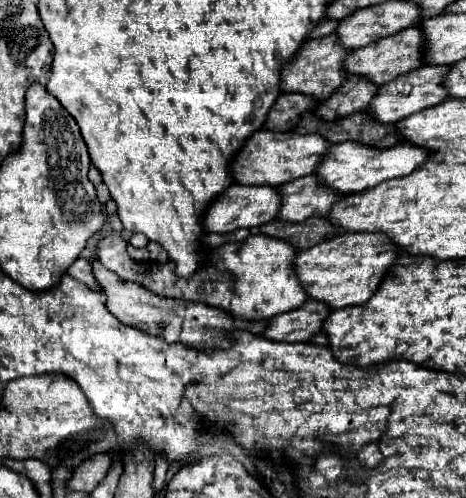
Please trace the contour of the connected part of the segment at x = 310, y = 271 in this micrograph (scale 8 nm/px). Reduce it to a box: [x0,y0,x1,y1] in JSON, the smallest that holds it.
[294,233,396,309]

